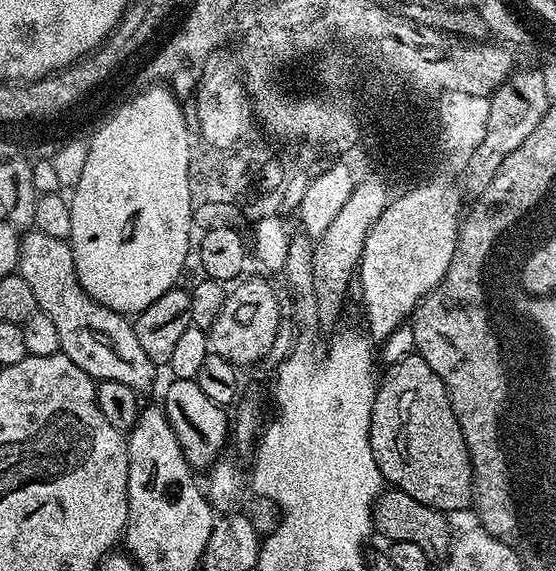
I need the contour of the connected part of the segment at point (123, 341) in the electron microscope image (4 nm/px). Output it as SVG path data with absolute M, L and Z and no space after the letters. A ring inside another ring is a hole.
M38 231L24 232L19 242L17 272L25 279L25 283L29 283L29 287L33 287L33 299L38 312L49 315L49 319L53 319L54 325L57 326L57 336L61 338L61 351L66 357L73 359L73 363L77 363L81 371L95 378L96 382L113 379L117 383L125 383L140 395L146 395L154 387L157 366L146 357L140 340L134 333L132 322L124 314L97 303L81 287L75 274L75 256L67 241L53 239L51 235Z

